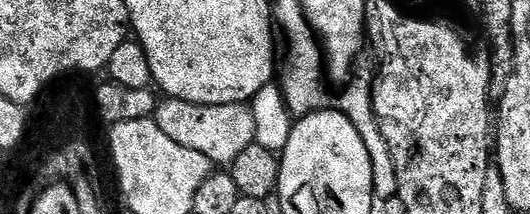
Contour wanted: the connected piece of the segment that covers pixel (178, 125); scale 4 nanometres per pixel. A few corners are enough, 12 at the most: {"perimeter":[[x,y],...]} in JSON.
{"perimeter":[[165,98],[167,138],[231,166],[255,143],[249,104],[203,106]]}

